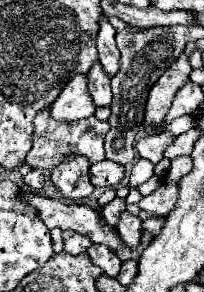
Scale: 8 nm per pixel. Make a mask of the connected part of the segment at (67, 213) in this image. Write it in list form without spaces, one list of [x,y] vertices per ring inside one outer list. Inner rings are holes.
[[[24,194],[24,198],[38,210],[40,220],[42,220],[50,230],[52,230],[52,228],[60,228],[60,230],[72,230],[72,232],[78,232],[78,234],[82,234],[82,236],[88,236],[94,244],[104,244],[104,246],[108,246],[122,262],[126,262],[126,260],[138,260],[140,254],[142,254],[142,250],[152,242],[152,234],[144,230],[138,248],[132,250],[132,248],[128,248],[128,244],[120,238],[118,230],[116,230],[114,226],[106,224],[104,218],[102,218],[100,214],[96,214],[90,206],[84,206],[84,204],[66,204],[66,202],[60,202],[60,200],[42,198],[42,196],[38,196],[38,194]]]

